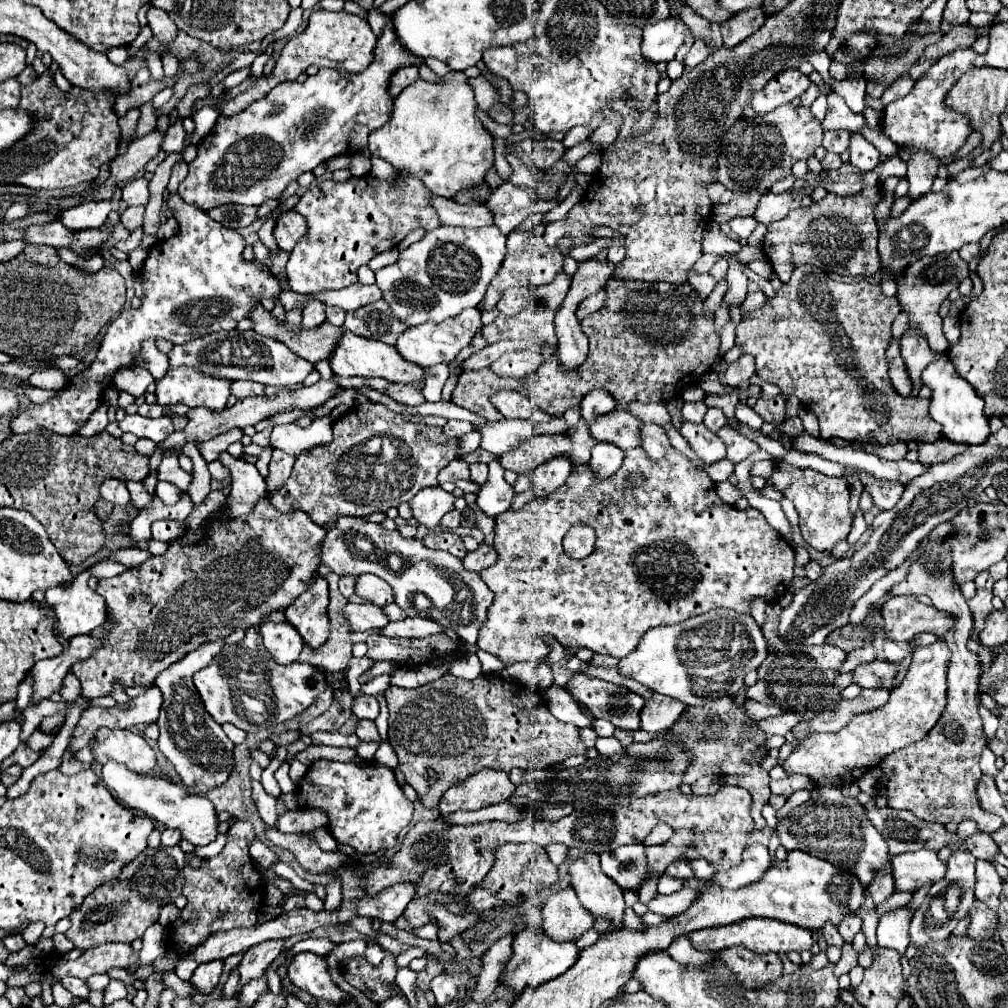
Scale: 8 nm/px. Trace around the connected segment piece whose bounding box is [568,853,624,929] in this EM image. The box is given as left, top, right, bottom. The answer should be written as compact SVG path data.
M586 853L568 863L570 883L580 897L580 903L594 917L608 917L616 925L622 927L624 915L624 891L618 885L612 885L604 871L600 869L600 857L596 853Z

